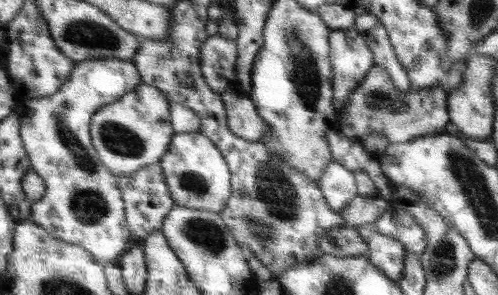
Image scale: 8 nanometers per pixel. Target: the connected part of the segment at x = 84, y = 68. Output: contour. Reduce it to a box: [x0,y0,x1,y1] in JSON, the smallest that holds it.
[16,58,143,266]

